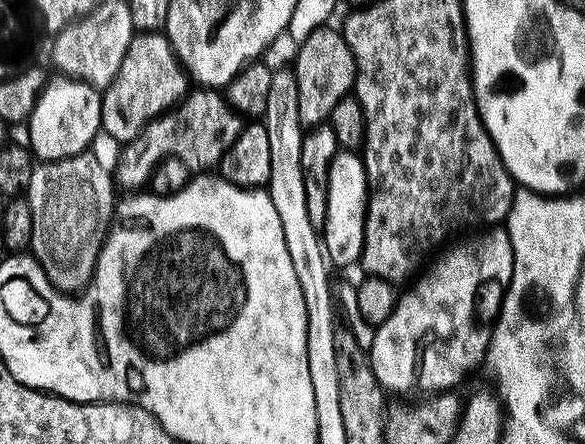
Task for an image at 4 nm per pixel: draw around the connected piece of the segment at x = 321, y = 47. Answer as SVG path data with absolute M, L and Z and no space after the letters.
M331 25L319 26L296 49L294 73L298 88L298 116L305 127L311 128L327 123L330 112L338 100L349 97L356 85L356 61L339 29L331 30Z

